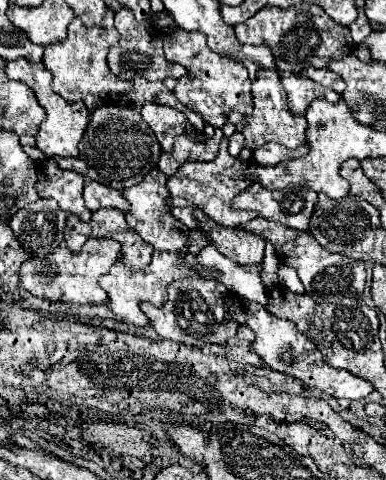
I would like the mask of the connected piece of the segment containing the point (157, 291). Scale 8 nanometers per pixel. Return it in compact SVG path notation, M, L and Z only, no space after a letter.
M194 228L194 230L190 230L188 244L184 248L180 248L176 252L156 252L154 250L152 252L152 262L148 264L146 270L134 270L134 268L128 268L122 262L122 258L116 260L112 264L112 268L100 278L100 286L106 290L106 294L110 298L110 308L116 314L116 318L120 318L128 324L146 328L150 324L148 324L148 318L144 316L144 312L140 310L140 302L148 300L154 306L165 304L167 301L167 286L182 278L196 276L204 278L204 280L216 280L220 276L220 272L216 268L206 268L206 266L201 266L197 262L200 250L210 246L210 244L212 244L212 240L200 228Z

